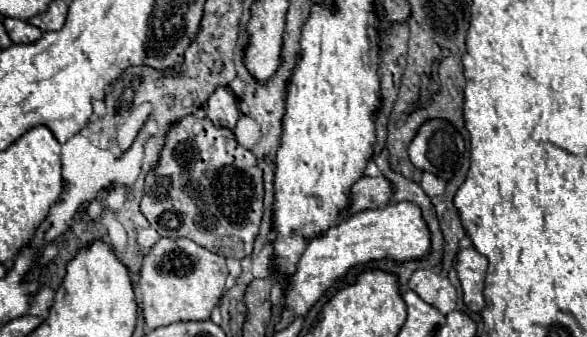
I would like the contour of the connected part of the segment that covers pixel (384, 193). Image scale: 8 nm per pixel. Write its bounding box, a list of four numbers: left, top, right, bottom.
[350,178,392,214]

